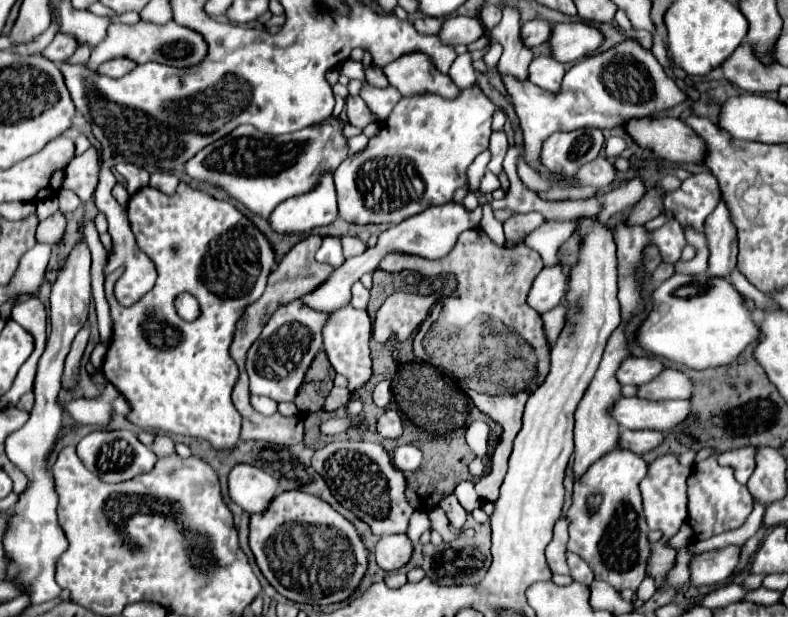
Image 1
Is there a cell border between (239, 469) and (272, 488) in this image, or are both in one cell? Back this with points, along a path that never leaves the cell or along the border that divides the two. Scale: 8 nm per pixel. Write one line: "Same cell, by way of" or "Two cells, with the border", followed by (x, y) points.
Same cell, by way of (260, 489)

